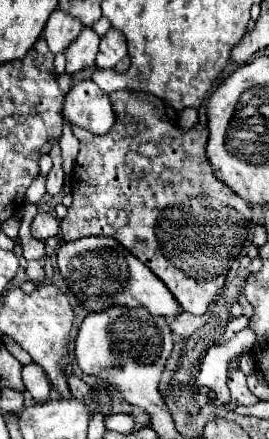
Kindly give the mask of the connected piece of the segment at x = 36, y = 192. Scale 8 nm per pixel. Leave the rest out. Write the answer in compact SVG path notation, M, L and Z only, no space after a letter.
M38 176L28 188L25 200L29 203L36 204L38 201L42 199L44 194L46 193L45 189L46 185L46 176Z

